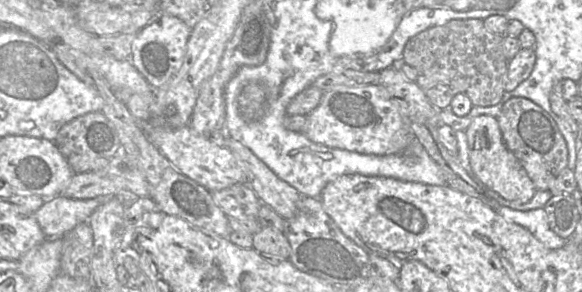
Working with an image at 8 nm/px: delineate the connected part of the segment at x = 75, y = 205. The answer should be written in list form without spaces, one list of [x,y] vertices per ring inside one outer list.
[[[57,195],[45,199],[34,215],[47,239],[63,237],[78,224],[88,222],[92,213],[108,198],[72,199]]]

